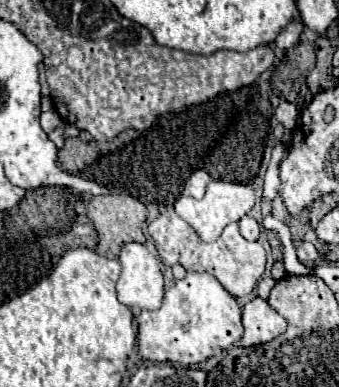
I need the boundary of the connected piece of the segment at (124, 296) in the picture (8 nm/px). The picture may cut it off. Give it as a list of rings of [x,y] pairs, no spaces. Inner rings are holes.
[[[126,243],[120,251],[122,275],[118,279],[118,299],[132,311],[158,309],[164,297],[164,279],[158,259],[142,243]]]

